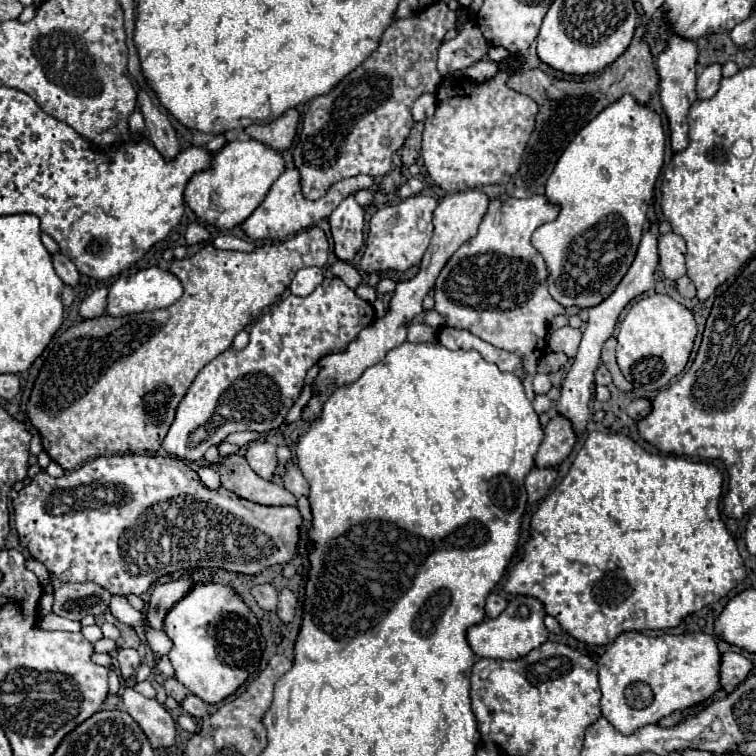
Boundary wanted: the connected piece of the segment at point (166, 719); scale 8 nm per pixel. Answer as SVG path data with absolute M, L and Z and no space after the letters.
M126 688L122 694L126 712L140 724L154 748L168 748L176 738L176 722L170 712L158 702L136 694L132 688Z

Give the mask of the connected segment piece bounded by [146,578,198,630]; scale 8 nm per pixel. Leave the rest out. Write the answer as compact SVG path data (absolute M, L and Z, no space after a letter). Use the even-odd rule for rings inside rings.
M188 578L188 580L176 580L176 582L166 582L166 584L156 586L152 590L150 602L146 606L148 624L156 630L162 630L164 628L164 616L182 598L182 594L188 594L188 588L192 588L192 584L198 584L198 582Z

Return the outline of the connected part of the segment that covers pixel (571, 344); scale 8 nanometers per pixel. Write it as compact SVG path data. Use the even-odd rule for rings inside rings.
M564 326L564 328L558 328L554 332L550 330L546 336L546 344L548 344L548 350L560 350L568 358L574 358L578 344L580 344L580 338L582 338L580 330Z

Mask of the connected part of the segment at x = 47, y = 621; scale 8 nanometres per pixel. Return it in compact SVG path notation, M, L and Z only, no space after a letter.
M54 612L42 616L40 622L38 622L38 626L44 628L44 630L68 630L68 632L78 632L78 630L82 628L80 622L74 622L74 620L68 620L68 618L56 616Z

